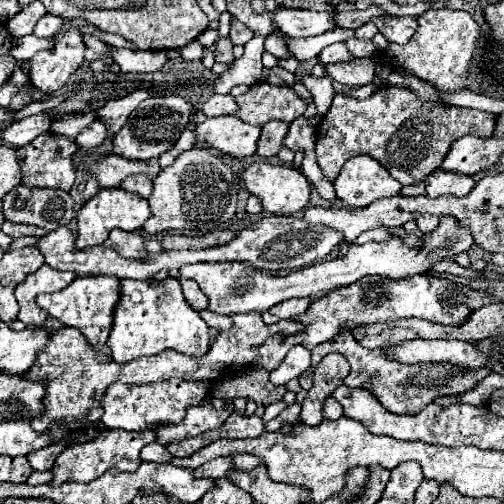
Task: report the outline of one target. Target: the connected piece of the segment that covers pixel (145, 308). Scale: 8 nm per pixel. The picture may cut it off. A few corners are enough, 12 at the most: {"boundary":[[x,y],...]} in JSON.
{"boundary":[[176,278],[120,280],[106,342],[118,364],[208,352]]}

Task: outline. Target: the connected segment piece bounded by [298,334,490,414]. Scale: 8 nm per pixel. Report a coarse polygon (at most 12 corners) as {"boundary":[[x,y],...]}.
{"boundary":[[350,334],[318,344],[298,382],[340,352],[348,386],[370,390],[392,414],[472,390],[490,370],[400,364]]}

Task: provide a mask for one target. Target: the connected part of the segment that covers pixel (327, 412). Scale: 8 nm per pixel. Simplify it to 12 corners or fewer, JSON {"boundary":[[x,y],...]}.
{"boundary":[[336,398],[324,402],[324,418],[336,420],[342,416],[342,406]]}

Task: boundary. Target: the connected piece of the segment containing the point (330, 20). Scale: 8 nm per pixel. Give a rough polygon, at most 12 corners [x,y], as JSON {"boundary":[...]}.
{"boundary":[[278,8],[274,22],[290,38],[336,28],[334,12]]}

